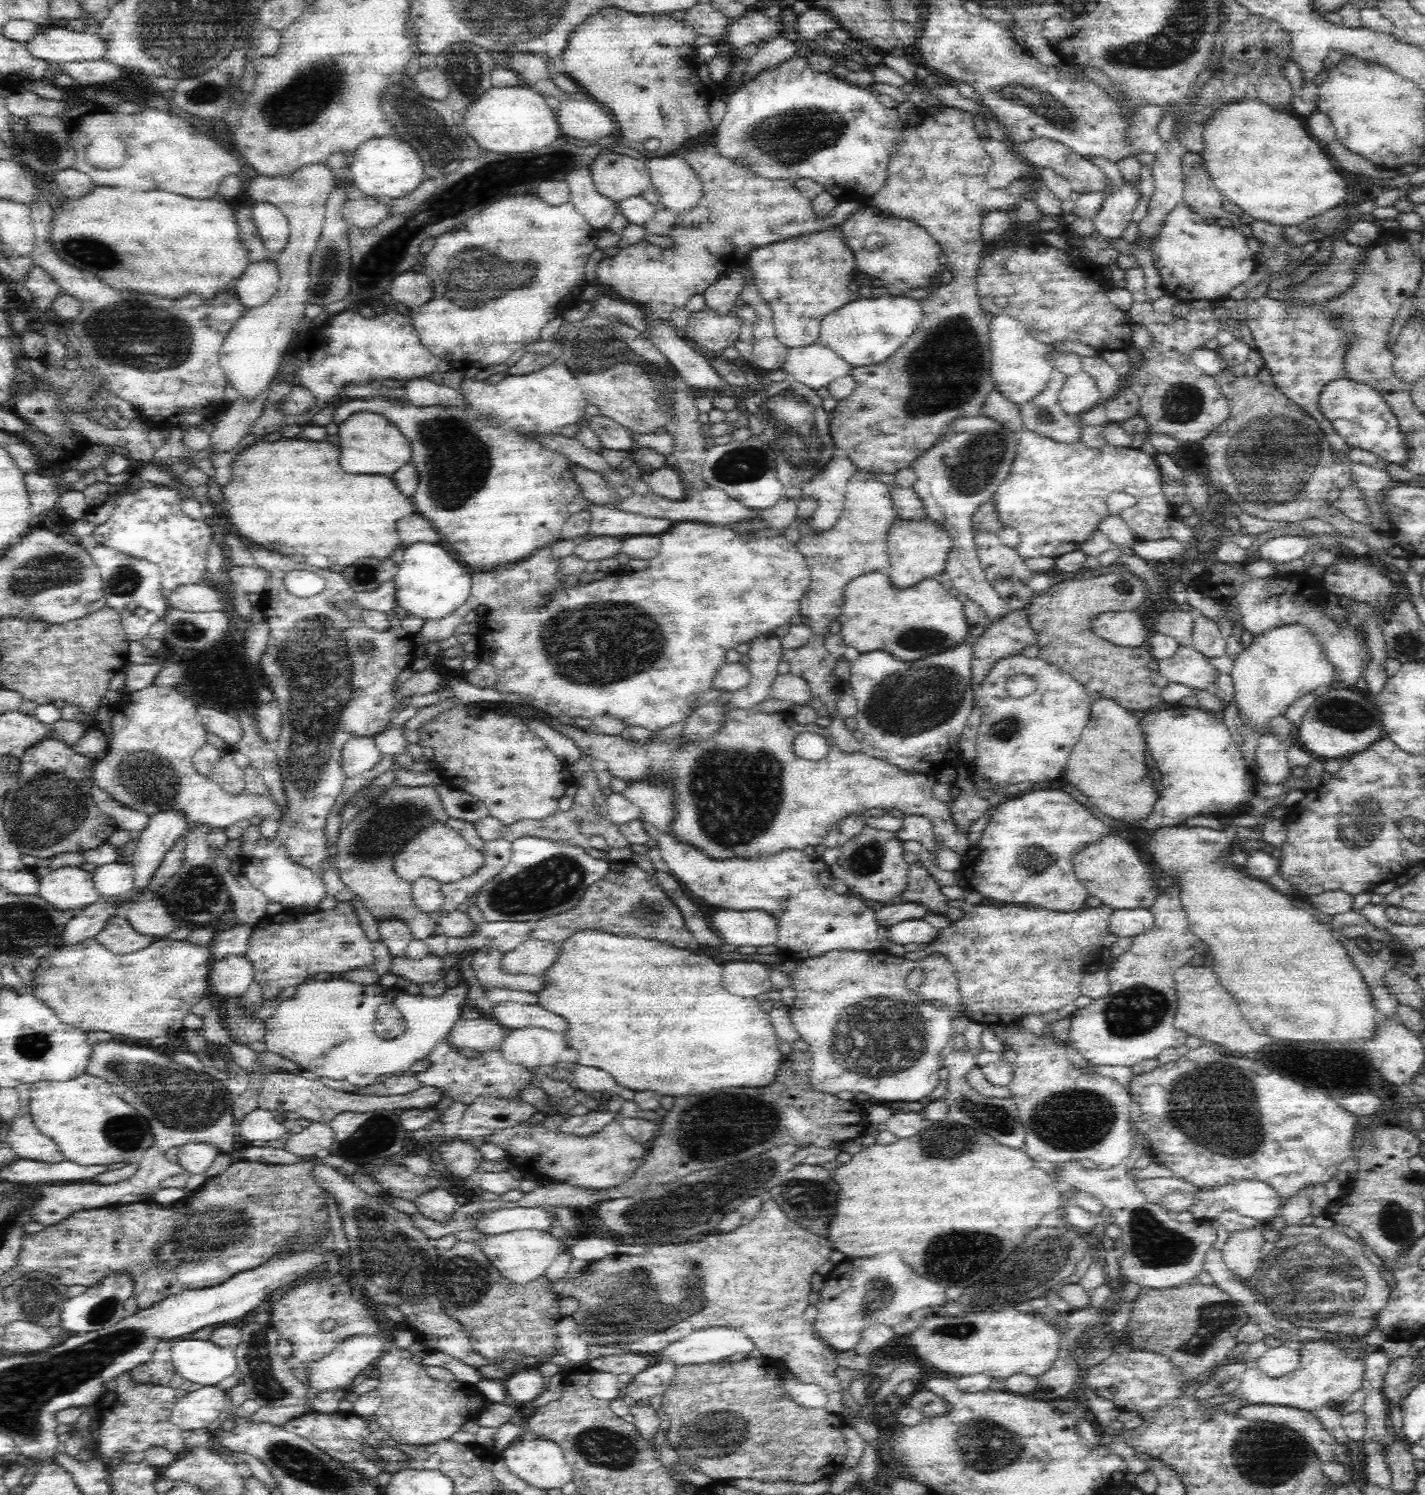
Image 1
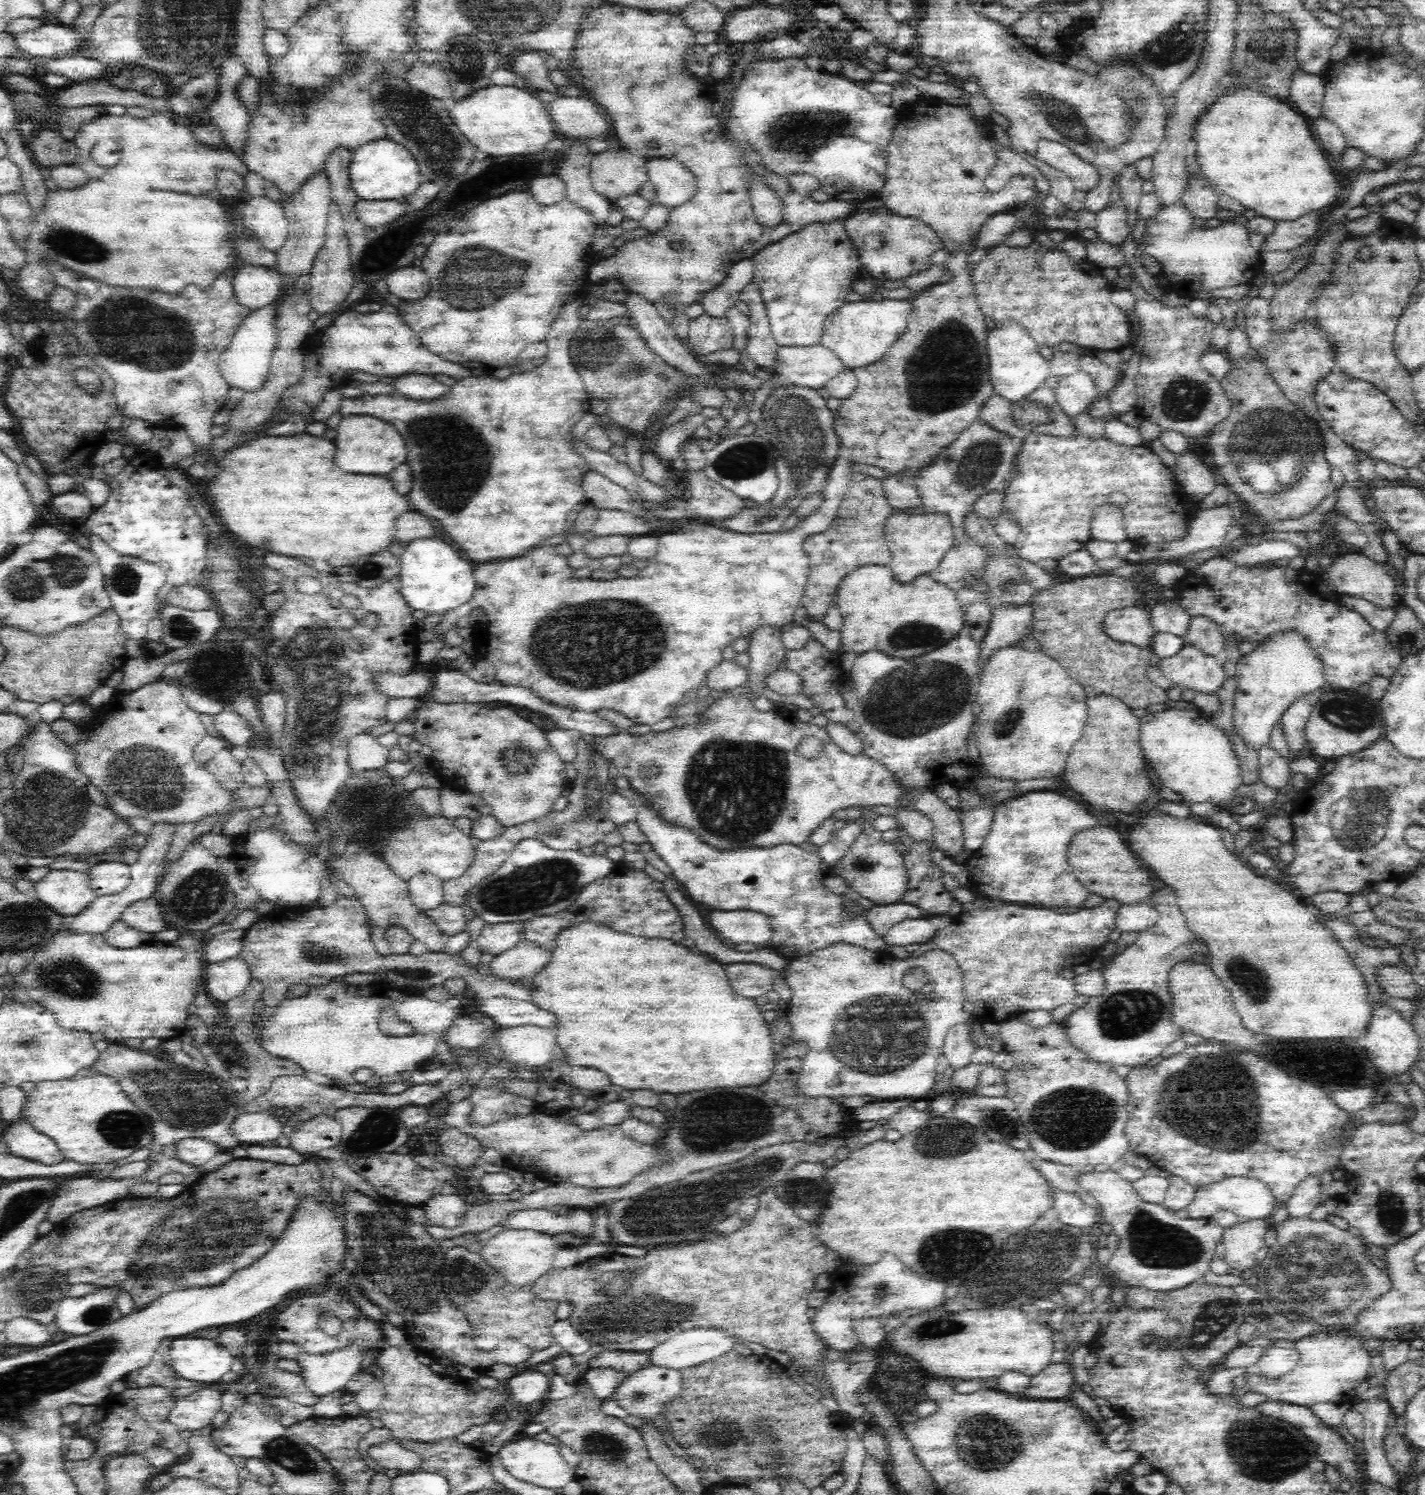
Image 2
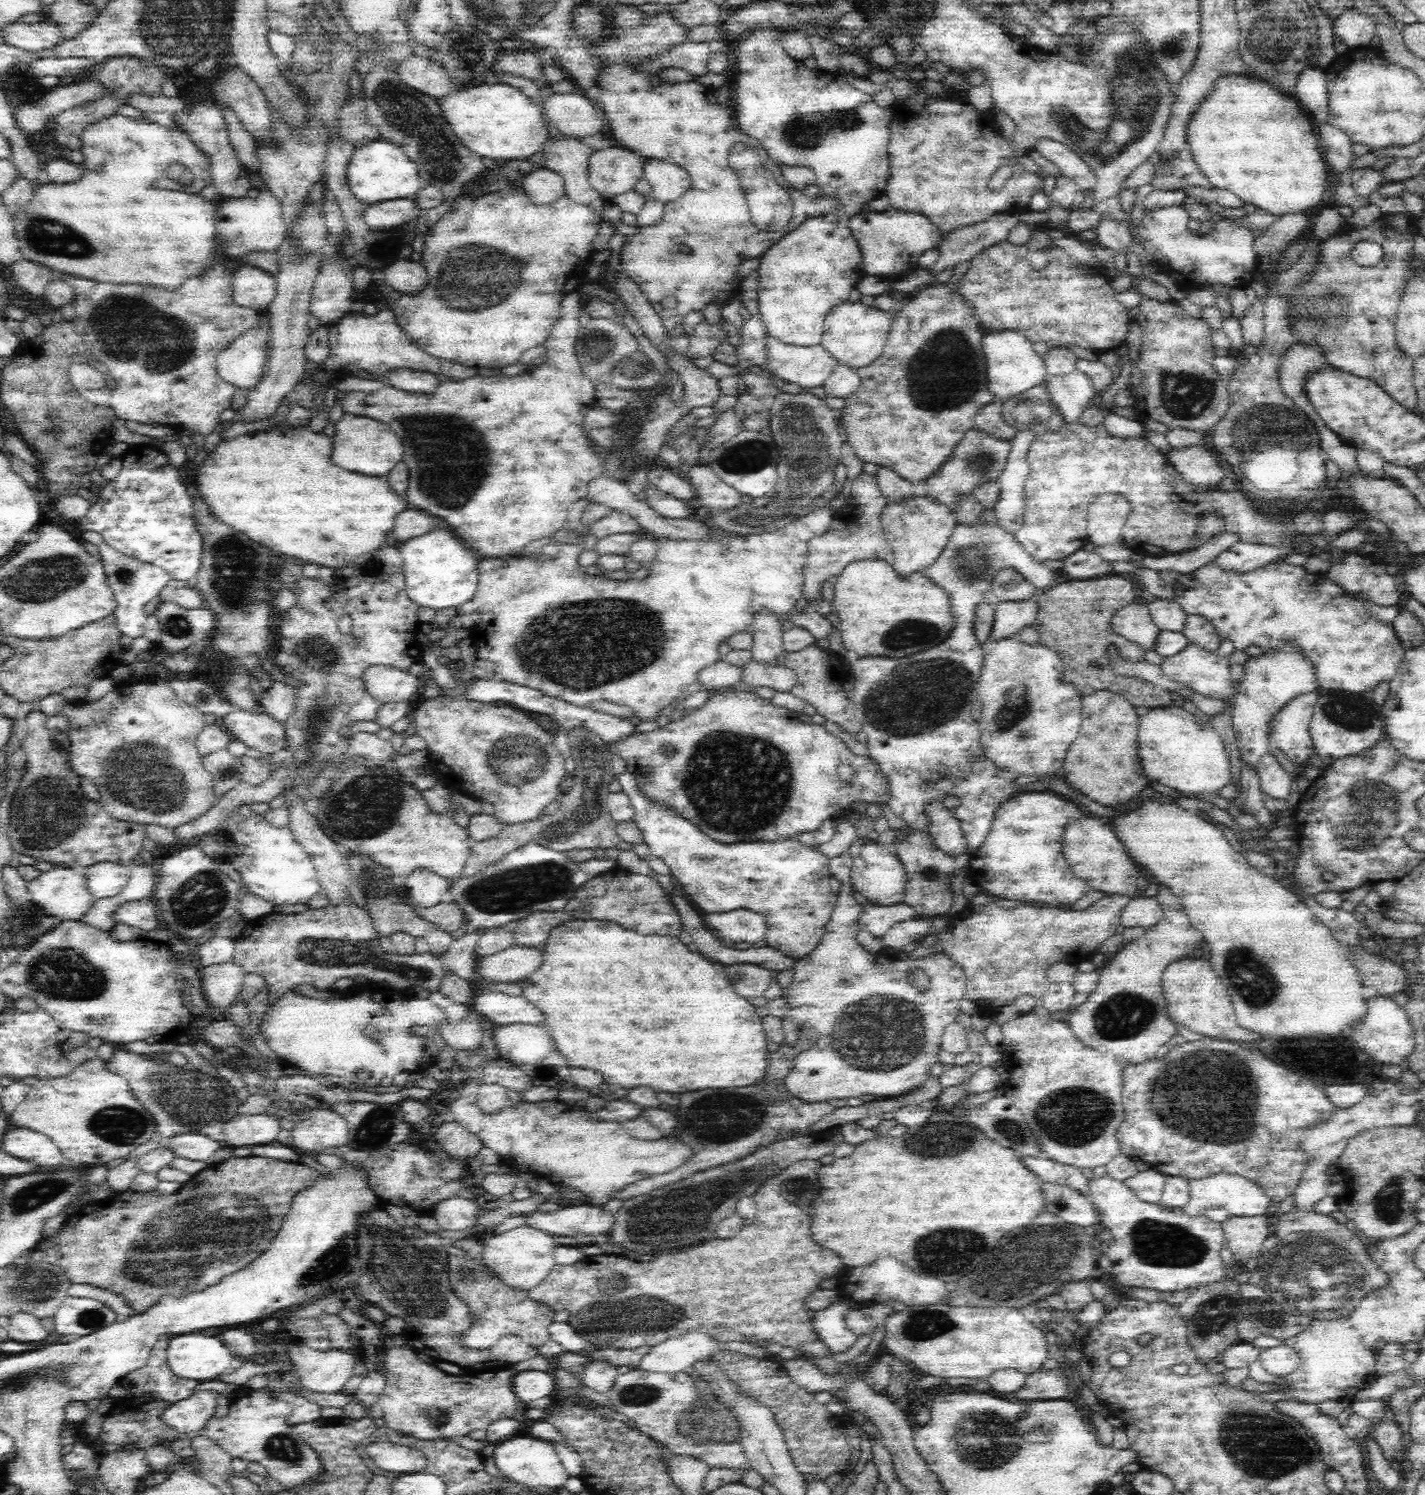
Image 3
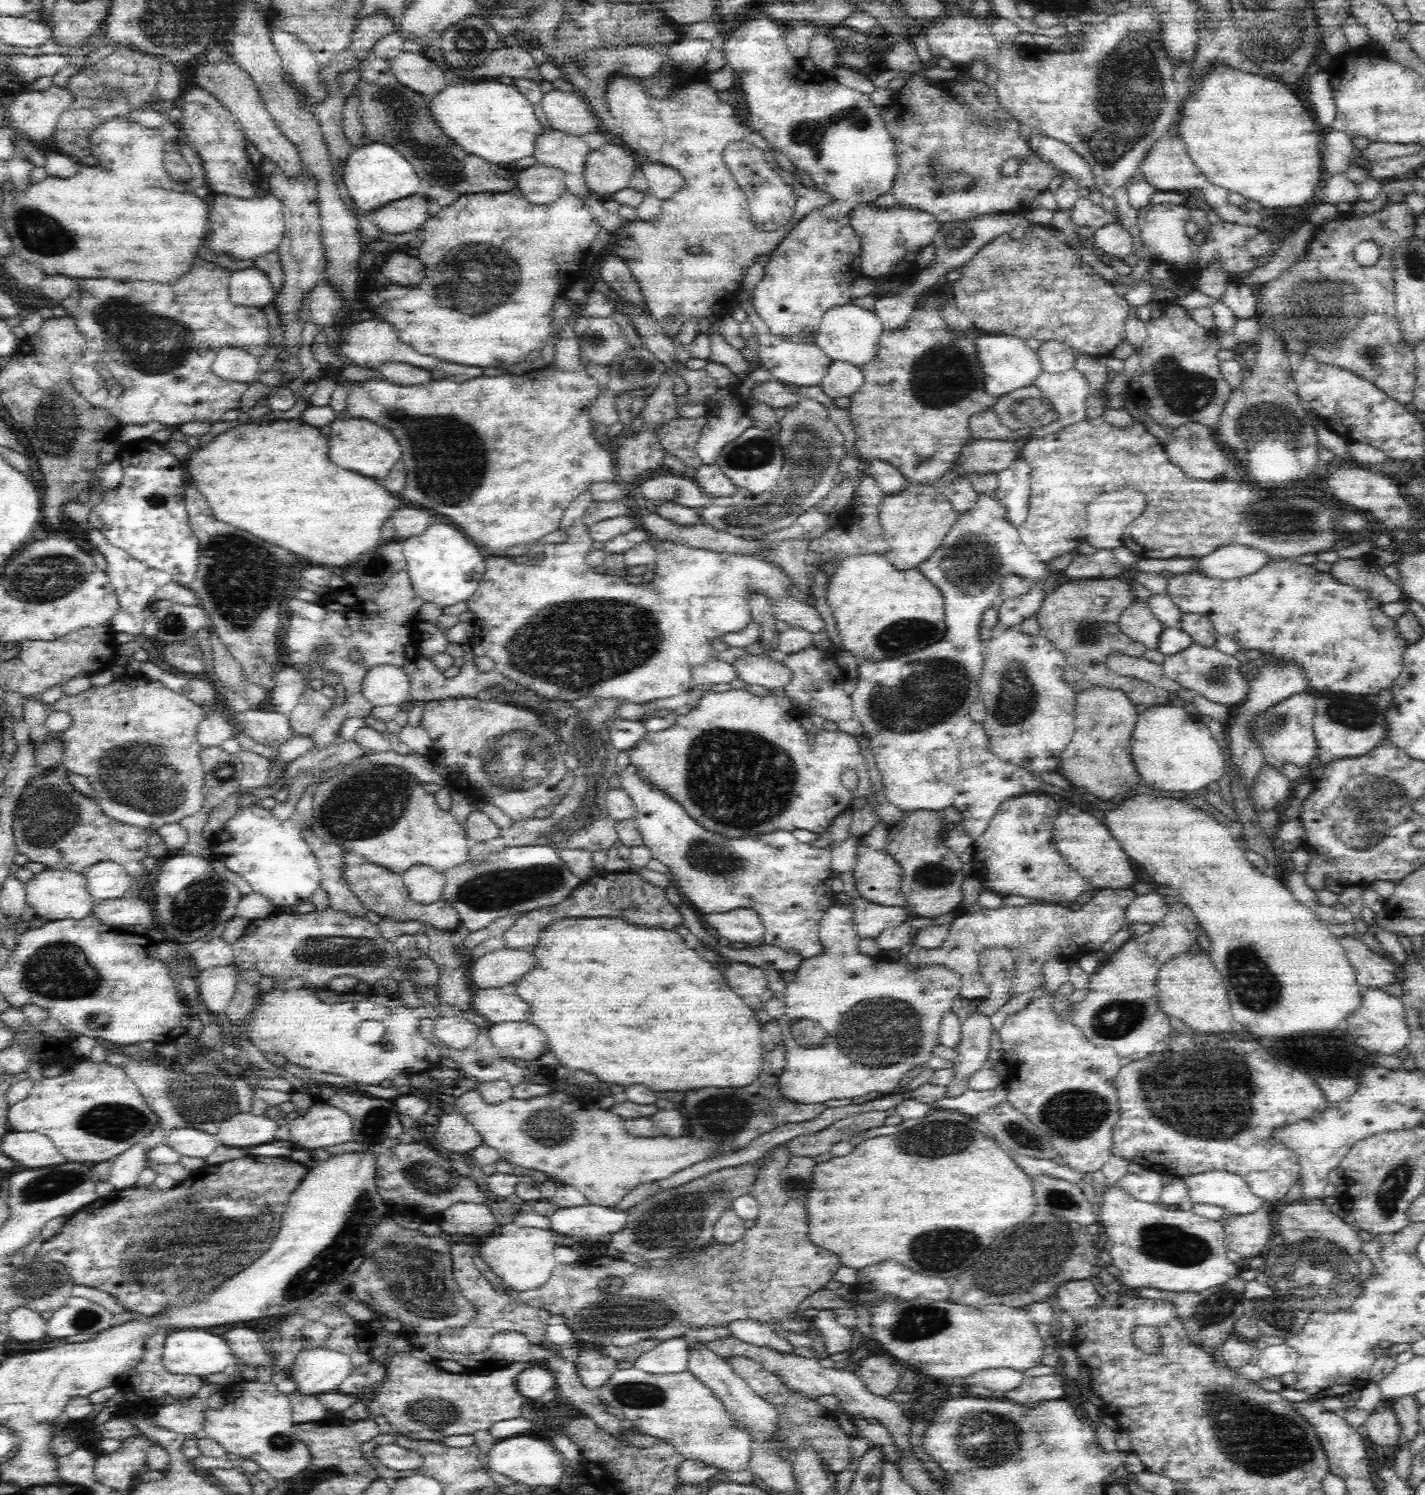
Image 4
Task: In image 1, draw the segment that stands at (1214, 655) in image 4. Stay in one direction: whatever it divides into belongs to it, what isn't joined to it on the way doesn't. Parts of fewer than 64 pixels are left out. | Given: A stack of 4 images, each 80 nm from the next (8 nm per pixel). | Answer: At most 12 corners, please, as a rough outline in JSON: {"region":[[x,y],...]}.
{"region":[[1190,647],[1158,661],[1167,682],[1212,691],[1219,672]]}

